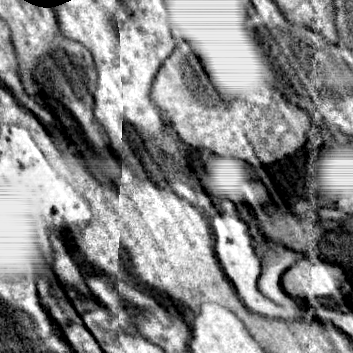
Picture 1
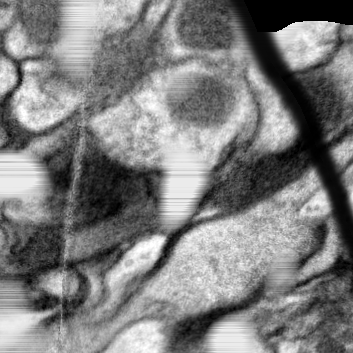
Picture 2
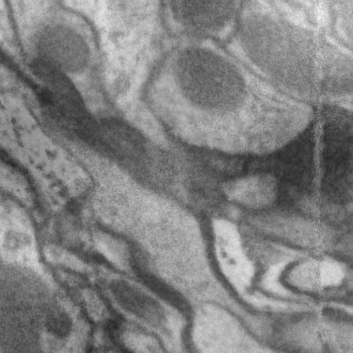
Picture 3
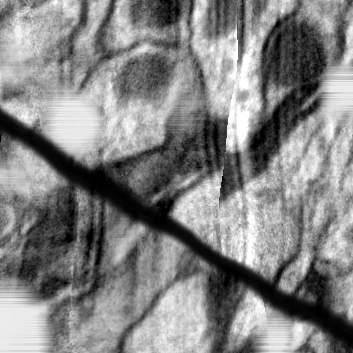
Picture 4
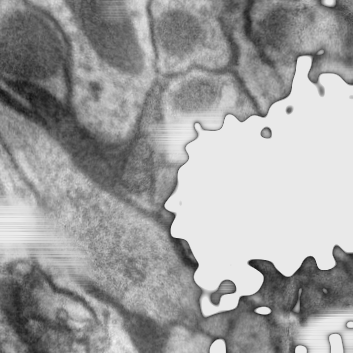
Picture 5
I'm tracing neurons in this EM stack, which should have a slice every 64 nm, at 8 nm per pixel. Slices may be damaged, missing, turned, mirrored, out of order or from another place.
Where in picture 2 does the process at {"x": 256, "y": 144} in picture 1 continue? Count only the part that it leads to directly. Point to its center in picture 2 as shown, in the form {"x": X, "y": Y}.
{"x": 179, "y": 122}

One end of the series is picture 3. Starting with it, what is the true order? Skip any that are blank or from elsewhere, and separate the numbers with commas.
3, 1, 2, 4, 5

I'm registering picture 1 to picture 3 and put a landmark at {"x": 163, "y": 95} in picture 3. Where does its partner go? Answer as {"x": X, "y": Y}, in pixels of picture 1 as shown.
{"x": 163, "y": 94}

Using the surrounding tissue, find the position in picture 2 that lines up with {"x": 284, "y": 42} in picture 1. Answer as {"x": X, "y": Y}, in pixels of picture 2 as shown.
{"x": 126, "y": 46}

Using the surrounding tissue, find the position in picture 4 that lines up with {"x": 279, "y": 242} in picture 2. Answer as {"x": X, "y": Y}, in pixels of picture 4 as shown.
{"x": 262, "y": 241}

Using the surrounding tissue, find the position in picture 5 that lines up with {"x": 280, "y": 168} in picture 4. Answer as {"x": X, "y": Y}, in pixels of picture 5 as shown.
{"x": 61, "y": 168}

